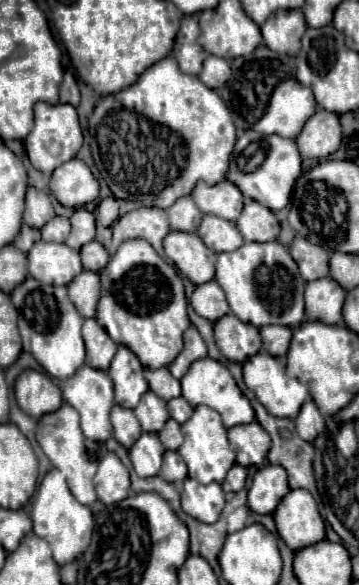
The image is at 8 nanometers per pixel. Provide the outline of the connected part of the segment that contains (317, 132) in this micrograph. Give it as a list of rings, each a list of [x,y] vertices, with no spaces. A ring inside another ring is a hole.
[[[316,109],[316,113],[304,123],[304,129],[296,137],[298,151],[304,159],[322,159],[338,149],[342,141],[342,129],[336,113]]]

